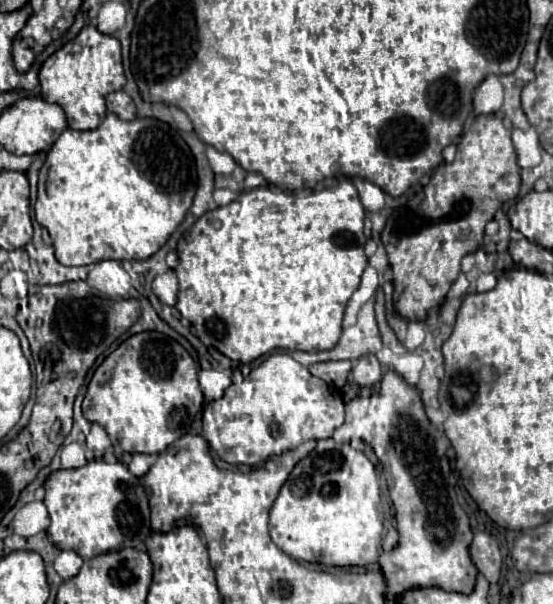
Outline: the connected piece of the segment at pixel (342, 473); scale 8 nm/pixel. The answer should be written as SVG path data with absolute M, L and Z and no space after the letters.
M333 438L319 440L315 450L293 468L269 516L273 542L295 560L325 566L367 566L375 564L382 551L381 534L385 534L386 529L383 526L380 479L375 466L363 452L351 448L349 444L337 444Z

